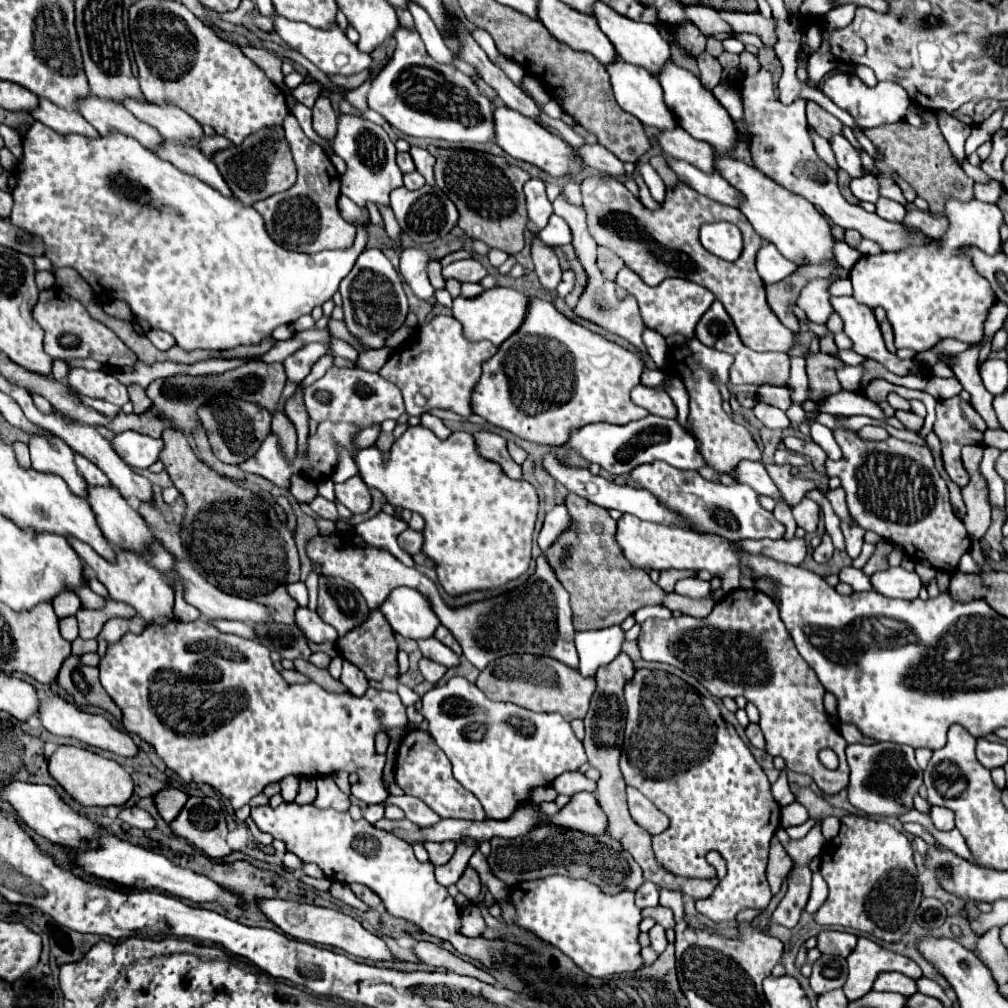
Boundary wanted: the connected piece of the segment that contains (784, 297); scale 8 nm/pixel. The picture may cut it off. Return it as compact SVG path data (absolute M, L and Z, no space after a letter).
M818 263L816 267L808 265L804 269L798 269L794 275L790 275L788 279L776 283L776 285L766 285L766 299L770 309L776 313L776 317L780 319L780 323L784 323L792 333L800 333L800 325L798 319L794 317L794 313L790 311L790 303L794 303L802 291L802 287L816 277L830 277L834 271L834 263Z

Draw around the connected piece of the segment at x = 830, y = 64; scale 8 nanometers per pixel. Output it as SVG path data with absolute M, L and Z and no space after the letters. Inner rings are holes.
M822 43L822 47L810 55L810 61L808 61L809 78L805 84L809 87L816 87L824 75L834 69L834 65L836 65L836 61L830 55L828 43Z

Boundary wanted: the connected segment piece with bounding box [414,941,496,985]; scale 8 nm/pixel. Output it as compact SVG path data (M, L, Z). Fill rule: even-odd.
M418 943L414 947L414 953L426 963L426 965L432 965L432 967L444 967L446 971L454 971L454 973L460 973L460 975L468 975L468 977L474 977L474 979L480 979L484 983L490 983L490 985L496 985L496 979L486 973L484 969L472 965L470 961L464 961L460 959L458 955L442 949L440 945L434 945L434 943Z

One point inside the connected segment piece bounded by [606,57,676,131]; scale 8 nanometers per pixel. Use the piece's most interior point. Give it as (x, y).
(637, 92)

